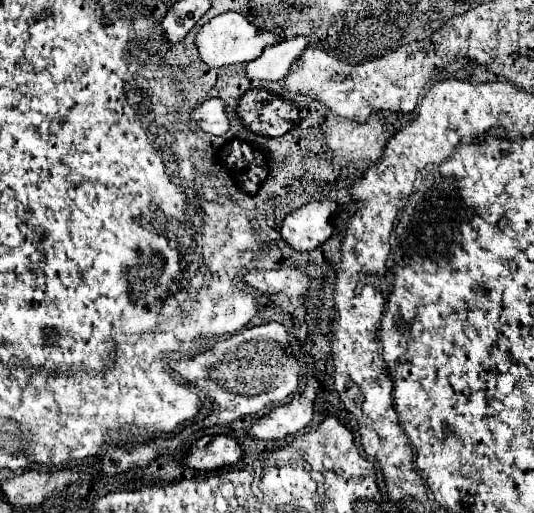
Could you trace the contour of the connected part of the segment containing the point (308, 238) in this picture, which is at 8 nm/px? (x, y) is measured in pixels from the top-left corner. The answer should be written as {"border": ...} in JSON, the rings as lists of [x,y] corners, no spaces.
{"border":[[[335,202],[305,204],[283,220],[281,238],[299,252],[315,250],[333,234],[335,212]]]}

